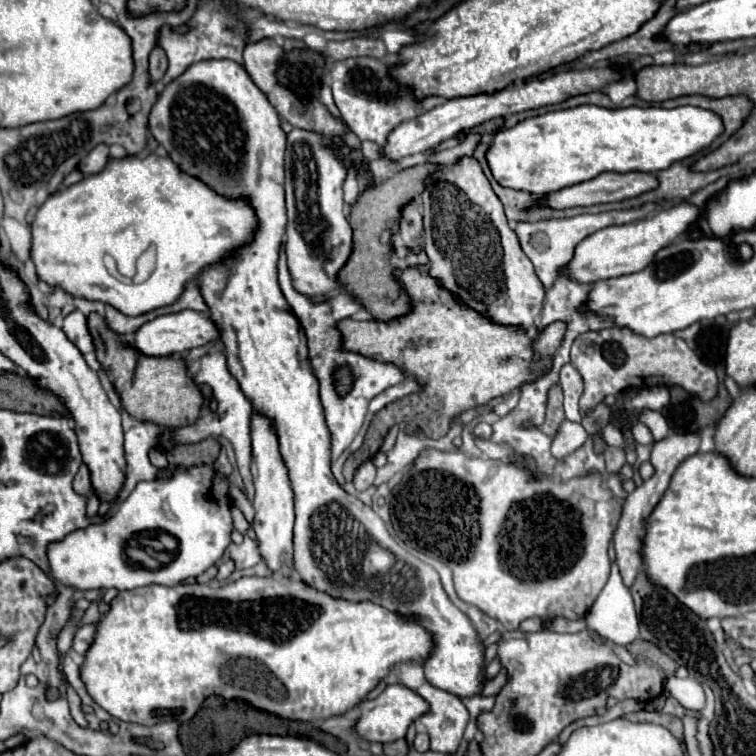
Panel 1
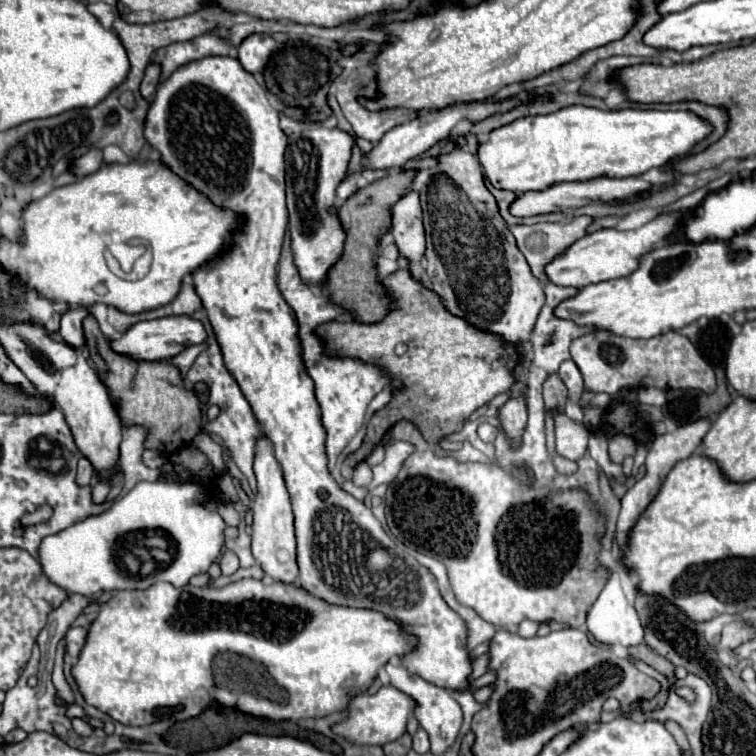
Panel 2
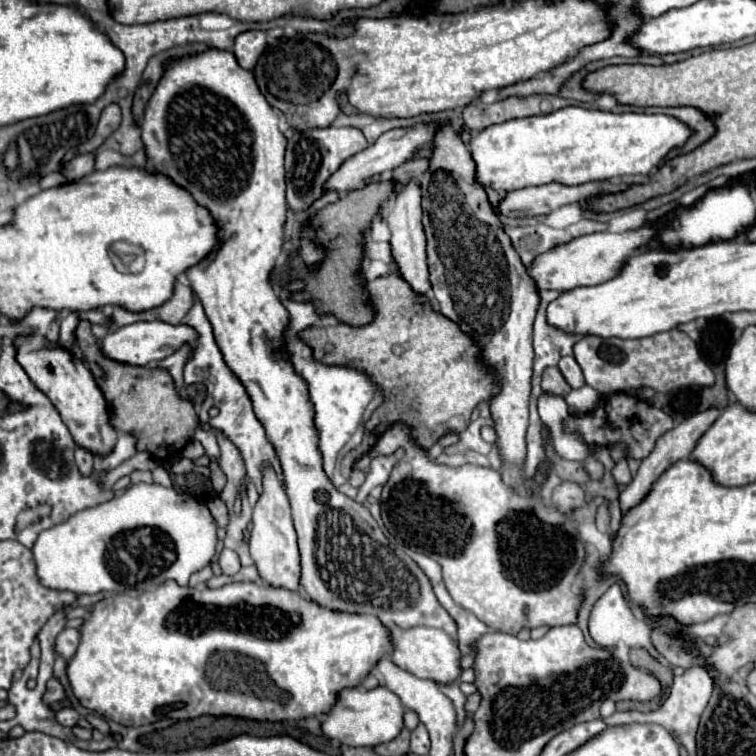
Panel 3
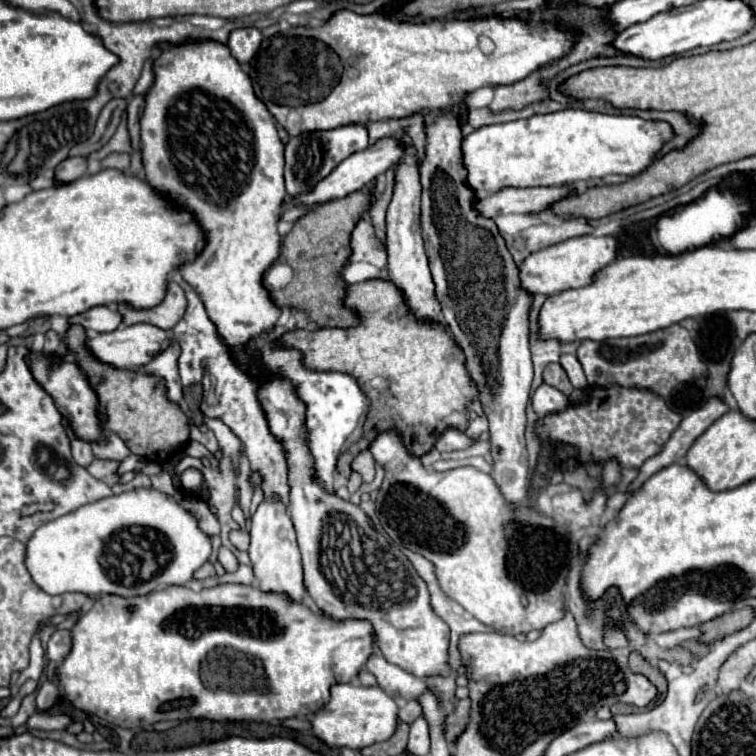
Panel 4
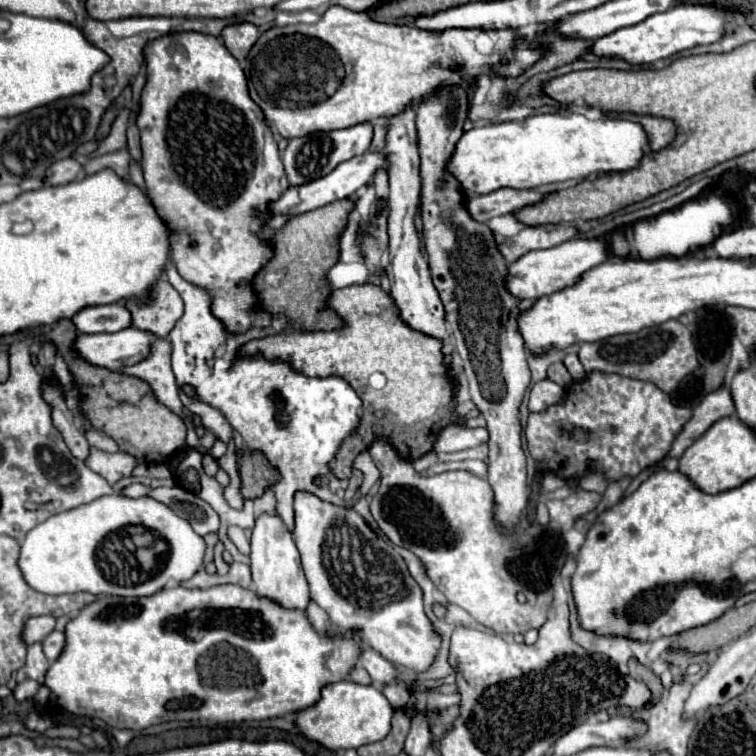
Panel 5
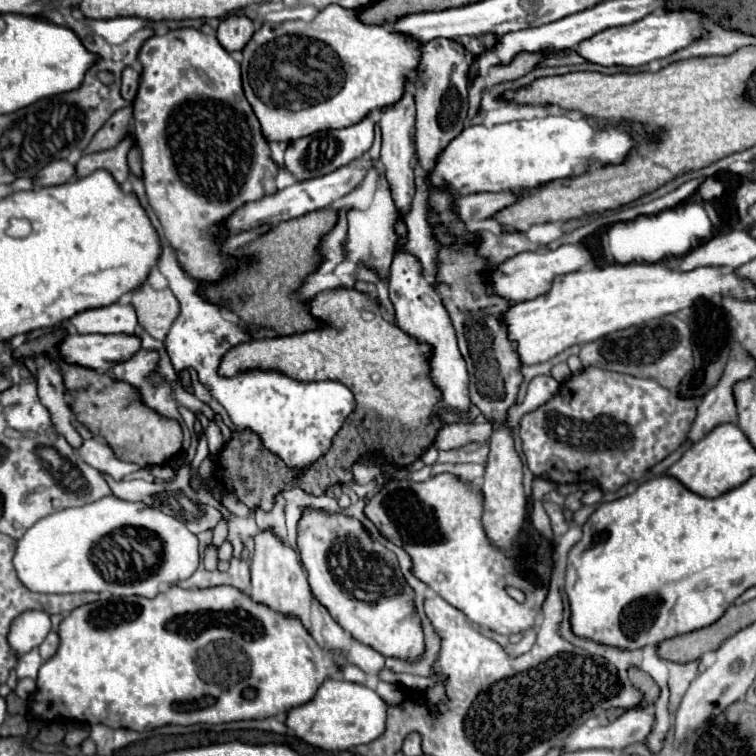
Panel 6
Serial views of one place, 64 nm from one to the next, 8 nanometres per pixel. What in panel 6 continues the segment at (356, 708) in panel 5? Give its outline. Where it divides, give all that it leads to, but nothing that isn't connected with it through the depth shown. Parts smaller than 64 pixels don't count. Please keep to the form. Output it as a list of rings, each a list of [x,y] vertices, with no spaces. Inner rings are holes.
[[[328,678],[318,688],[314,700],[288,712],[286,726],[294,728],[296,736],[312,746],[330,752],[340,752],[376,740],[386,730],[386,708],[388,704],[368,686]]]

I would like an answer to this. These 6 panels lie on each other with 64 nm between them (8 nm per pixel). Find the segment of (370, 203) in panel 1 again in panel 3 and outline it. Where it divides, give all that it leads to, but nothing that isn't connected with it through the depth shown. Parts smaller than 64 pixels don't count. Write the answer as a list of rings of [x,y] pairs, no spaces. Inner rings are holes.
[[[394,180],[372,182],[360,190],[350,190],[344,198],[326,208],[318,210],[312,220],[318,230],[318,240],[328,248],[326,258],[318,264],[318,270],[306,272],[304,266],[298,266],[298,276],[306,276],[306,290],[296,292],[292,298],[296,300],[316,300],[318,312],[334,314],[342,322],[350,326],[364,326],[374,320],[374,310],[370,304],[370,296],[366,294],[364,280],[360,276],[362,254],[364,254],[364,232],[370,230],[372,220],[380,216],[380,206],[394,194]],[[358,226],[360,226],[360,252],[358,252]]]

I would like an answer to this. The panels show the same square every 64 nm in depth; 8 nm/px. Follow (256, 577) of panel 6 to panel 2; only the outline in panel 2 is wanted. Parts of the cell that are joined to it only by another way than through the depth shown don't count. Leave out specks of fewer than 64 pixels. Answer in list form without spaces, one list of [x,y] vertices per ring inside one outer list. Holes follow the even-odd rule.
[[[260,436],[256,442],[254,456],[254,474],[258,480],[258,492],[252,502],[254,524],[252,524],[252,554],[260,562],[266,576],[278,582],[292,584],[298,576],[296,566],[296,538],[294,538],[294,514],[290,504],[290,494],[286,490],[286,482],[282,476],[282,466],[274,458],[272,442],[266,436]]]

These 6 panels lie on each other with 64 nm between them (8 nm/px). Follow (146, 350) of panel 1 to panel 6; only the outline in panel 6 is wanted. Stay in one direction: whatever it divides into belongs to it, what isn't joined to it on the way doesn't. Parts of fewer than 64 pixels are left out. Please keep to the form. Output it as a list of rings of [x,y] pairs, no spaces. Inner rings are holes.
[[[68,334],[60,344],[66,362],[110,372],[118,362],[132,358],[142,350],[136,334]]]

